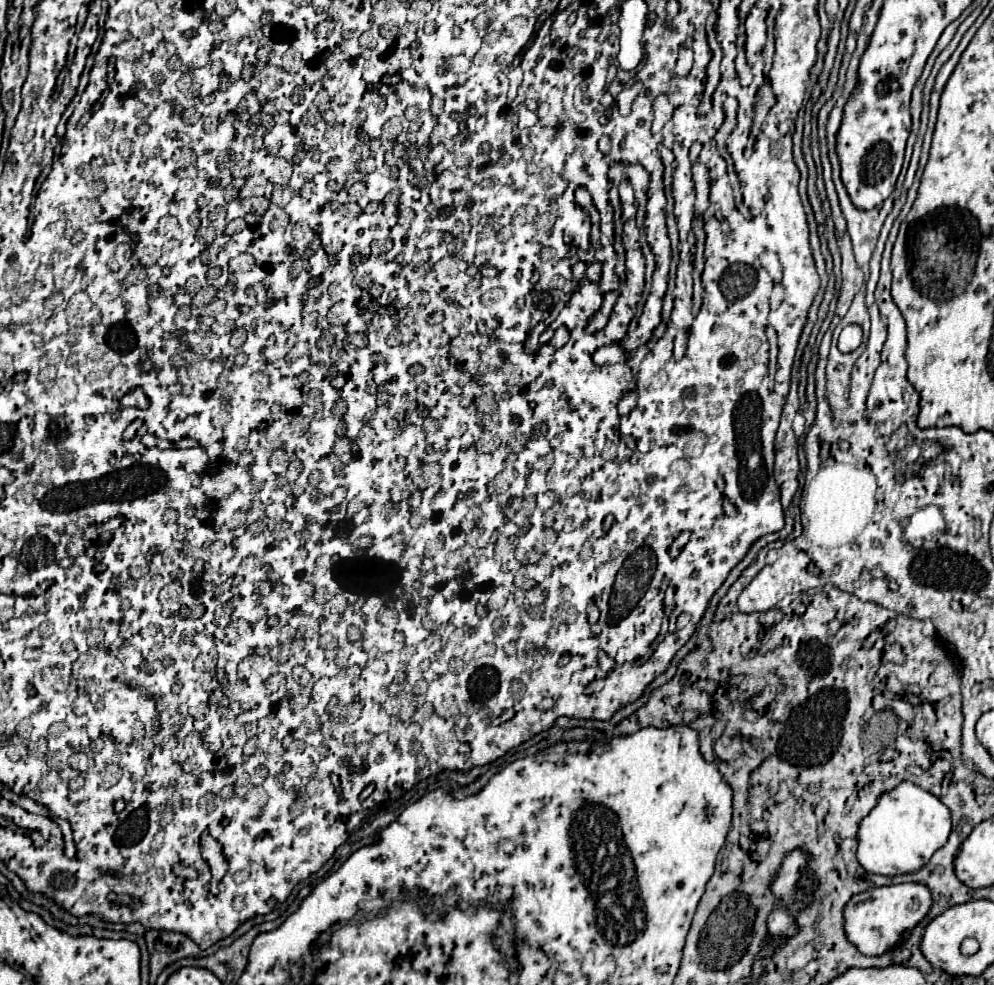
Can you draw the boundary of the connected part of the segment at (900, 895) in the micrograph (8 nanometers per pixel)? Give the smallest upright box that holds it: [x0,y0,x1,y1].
[843,884,931,956]

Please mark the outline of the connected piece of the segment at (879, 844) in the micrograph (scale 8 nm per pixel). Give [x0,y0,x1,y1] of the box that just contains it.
[857,780,949,876]

